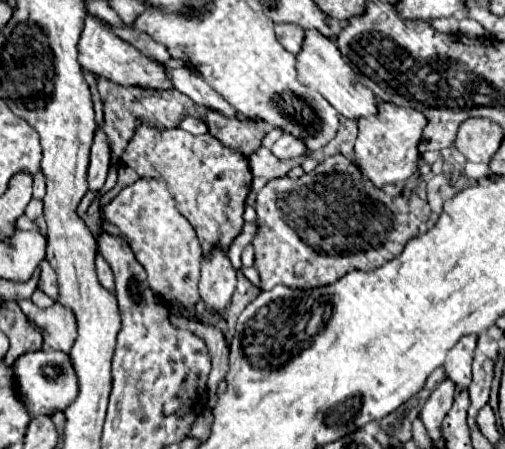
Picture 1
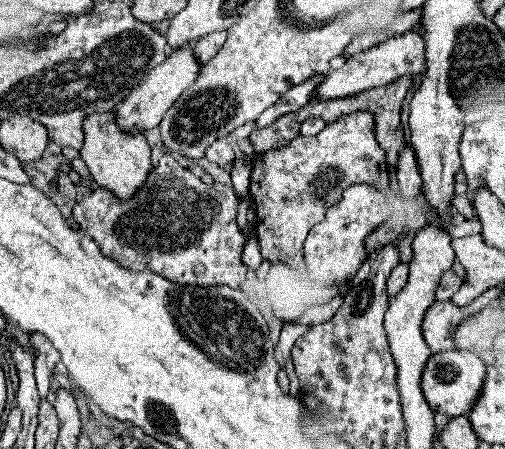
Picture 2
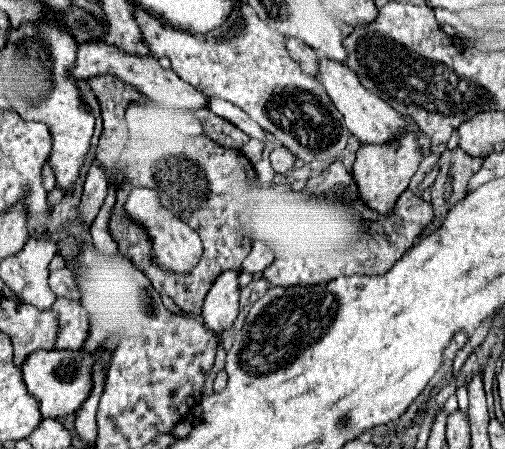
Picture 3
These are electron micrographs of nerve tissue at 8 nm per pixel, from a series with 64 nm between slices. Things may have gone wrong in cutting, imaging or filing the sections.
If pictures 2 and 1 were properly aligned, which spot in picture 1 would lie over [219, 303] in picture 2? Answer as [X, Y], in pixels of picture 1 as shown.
[285, 303]

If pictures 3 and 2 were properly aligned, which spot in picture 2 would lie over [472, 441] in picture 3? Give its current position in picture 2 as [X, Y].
[32, 441]

